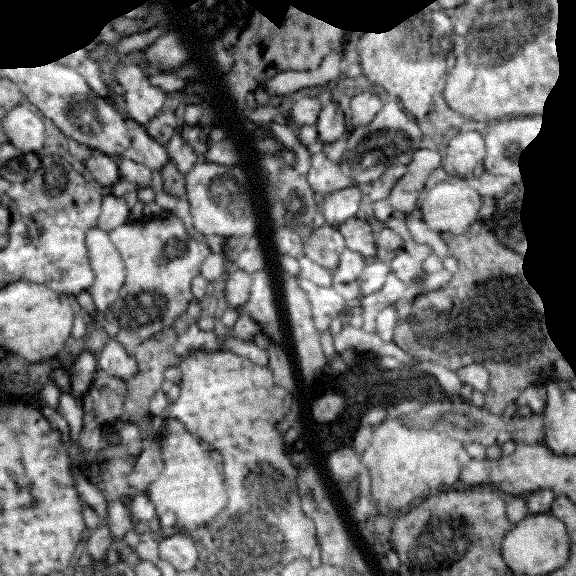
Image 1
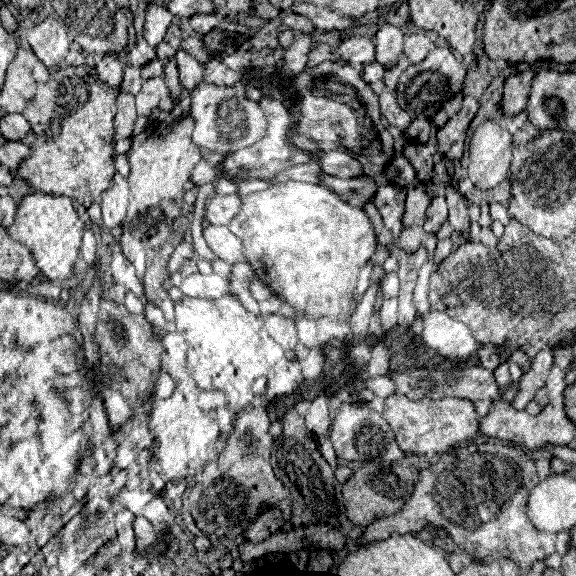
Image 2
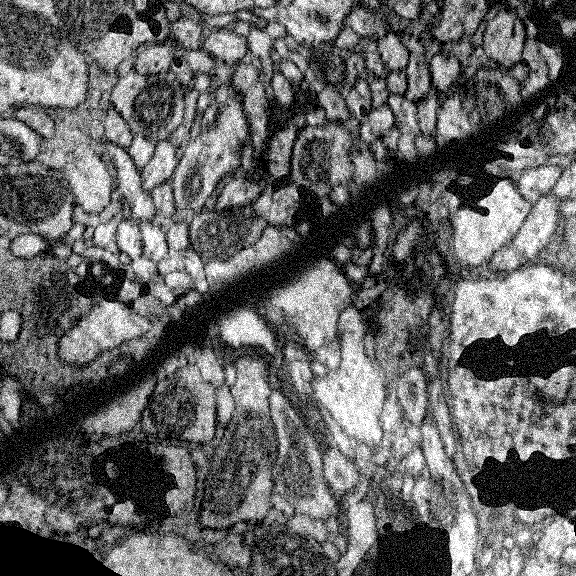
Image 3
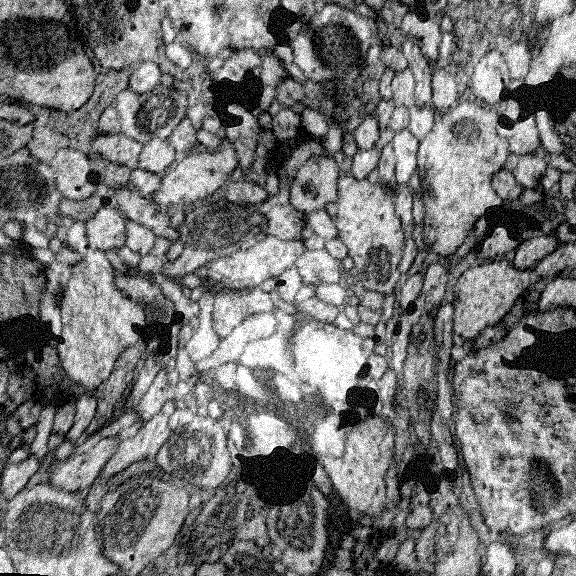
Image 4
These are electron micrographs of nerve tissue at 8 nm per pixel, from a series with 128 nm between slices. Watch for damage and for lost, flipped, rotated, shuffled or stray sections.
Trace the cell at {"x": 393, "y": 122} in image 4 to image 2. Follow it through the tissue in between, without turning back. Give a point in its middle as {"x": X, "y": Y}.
{"x": 141, "y": 55}

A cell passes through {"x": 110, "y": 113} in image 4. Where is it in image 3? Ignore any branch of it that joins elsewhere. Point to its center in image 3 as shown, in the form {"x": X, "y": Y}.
{"x": 115, "y": 132}

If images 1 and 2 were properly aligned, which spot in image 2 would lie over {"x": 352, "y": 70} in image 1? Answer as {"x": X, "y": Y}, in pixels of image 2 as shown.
{"x": 405, "y": 10}

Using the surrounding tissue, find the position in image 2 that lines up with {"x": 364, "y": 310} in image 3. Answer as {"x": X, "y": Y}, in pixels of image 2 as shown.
{"x": 166, "y": 341}

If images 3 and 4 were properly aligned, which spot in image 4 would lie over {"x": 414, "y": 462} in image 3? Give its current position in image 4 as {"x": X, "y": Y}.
{"x": 416, "y": 524}

